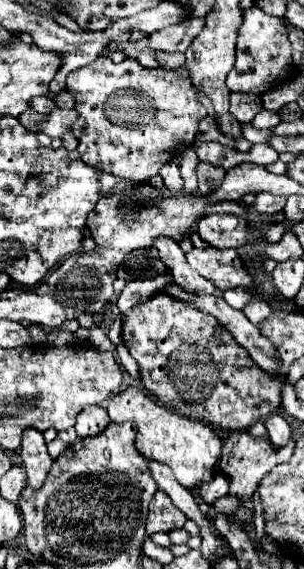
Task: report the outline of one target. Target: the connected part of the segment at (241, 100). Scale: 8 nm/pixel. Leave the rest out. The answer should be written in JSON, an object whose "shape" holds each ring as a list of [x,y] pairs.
{"shape":[[[231,93],[231,115],[239,123],[251,123],[253,117],[261,111],[259,97],[245,95],[245,93]]]}

